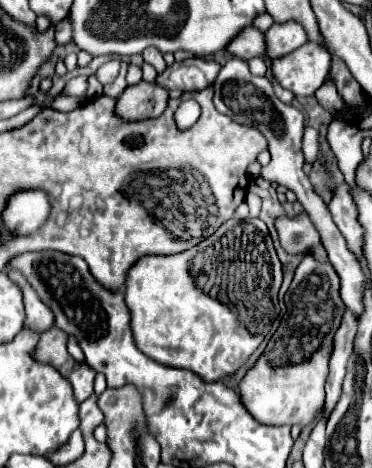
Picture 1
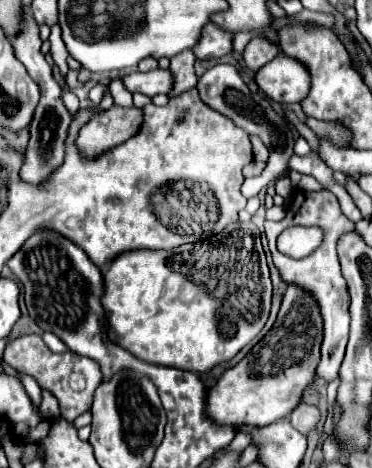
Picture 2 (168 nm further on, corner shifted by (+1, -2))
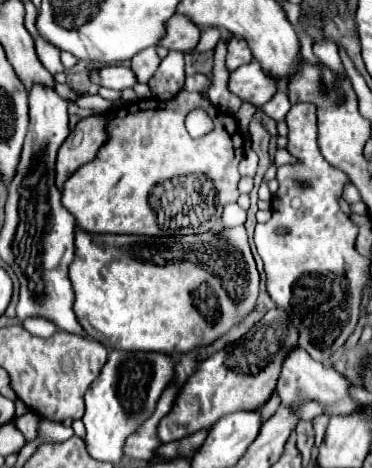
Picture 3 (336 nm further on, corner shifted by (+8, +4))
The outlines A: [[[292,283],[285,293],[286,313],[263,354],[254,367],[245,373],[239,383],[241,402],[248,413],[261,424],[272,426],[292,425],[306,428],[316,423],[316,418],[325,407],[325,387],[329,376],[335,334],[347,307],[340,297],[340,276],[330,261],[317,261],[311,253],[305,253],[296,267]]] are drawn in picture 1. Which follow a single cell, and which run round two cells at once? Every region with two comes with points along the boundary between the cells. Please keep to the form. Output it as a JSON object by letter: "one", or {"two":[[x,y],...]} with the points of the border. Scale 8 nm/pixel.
{"A":"one"}

